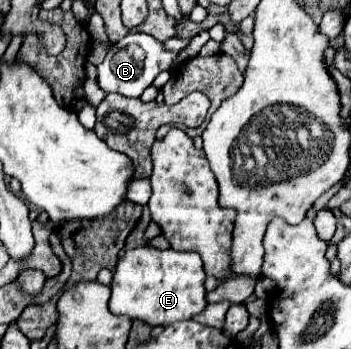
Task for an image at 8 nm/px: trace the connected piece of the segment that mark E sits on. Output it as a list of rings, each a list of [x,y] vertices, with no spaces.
[[[137,247],[127,251],[113,273],[109,309],[115,315],[139,319],[149,325],[171,325],[199,315],[205,307],[205,269],[195,251],[157,251],[151,247]]]

